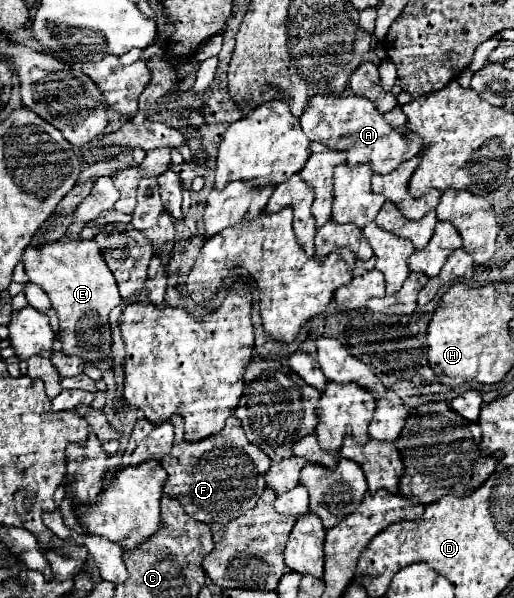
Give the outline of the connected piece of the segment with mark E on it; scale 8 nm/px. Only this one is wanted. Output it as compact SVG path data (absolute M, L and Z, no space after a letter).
M63 236L53 242L37 242L25 250L25 272L29 280L43 288L53 308L59 314L59 326L63 334L63 352L79 356L85 362L97 364L111 352L111 328L109 312L123 300L117 290L117 282L107 268L101 248L95 242L85 242L79 236Z

